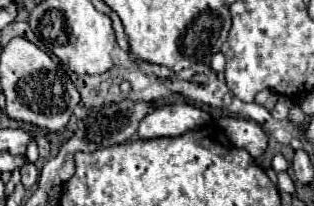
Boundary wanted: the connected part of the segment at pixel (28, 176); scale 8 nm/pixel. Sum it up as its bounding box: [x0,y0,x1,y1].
[21,163,37,189]

